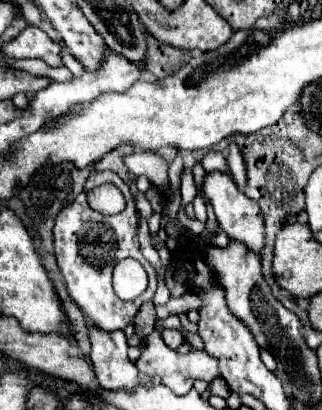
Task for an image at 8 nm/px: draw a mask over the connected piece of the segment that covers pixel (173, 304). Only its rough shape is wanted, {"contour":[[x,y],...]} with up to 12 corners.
{"contour":[[186,292],[156,306],[160,320],[198,310],[198,296]]}

